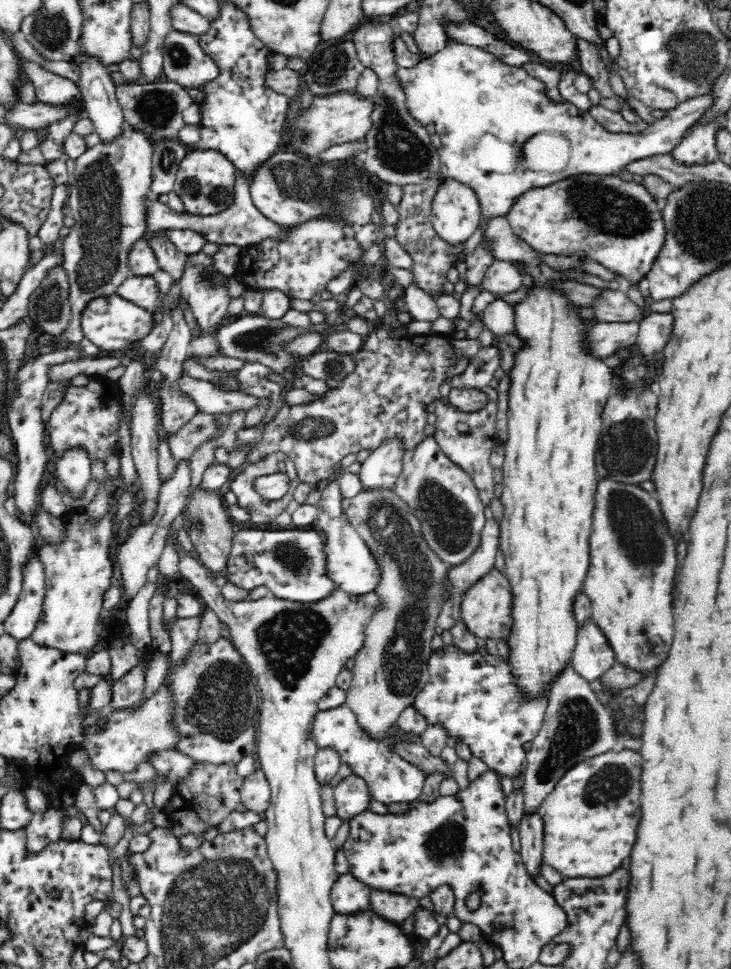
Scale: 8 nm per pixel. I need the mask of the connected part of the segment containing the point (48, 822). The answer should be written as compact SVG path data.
M75 804L68 806L68 810L46 810L44 816L29 817L28 824L25 826L26 847L30 853L42 852L46 847L58 844L58 838L64 834L64 820L74 818L78 812Z

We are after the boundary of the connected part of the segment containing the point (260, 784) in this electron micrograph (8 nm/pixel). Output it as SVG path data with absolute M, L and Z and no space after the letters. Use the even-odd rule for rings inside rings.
M262 769L255 770L243 779L239 799L239 805L243 805L247 811L262 814L268 810L271 801L271 786Z

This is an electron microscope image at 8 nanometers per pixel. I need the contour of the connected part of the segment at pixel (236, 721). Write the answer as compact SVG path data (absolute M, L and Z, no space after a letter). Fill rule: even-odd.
M224 634L214 643L195 644L188 660L171 676L171 682L174 695L178 699L175 718L181 728L180 751L196 758L200 763L213 765L236 765L242 758L254 753L256 748L254 738L256 738L262 695L258 682L249 669L249 664L233 645L230 637Z

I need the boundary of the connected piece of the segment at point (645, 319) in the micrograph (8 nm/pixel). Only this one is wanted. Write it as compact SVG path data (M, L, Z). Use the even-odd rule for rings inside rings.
M673 310L669 312L648 311L640 318L637 340L639 346L646 355L656 353L659 362L663 360L662 349L670 340L675 326Z

